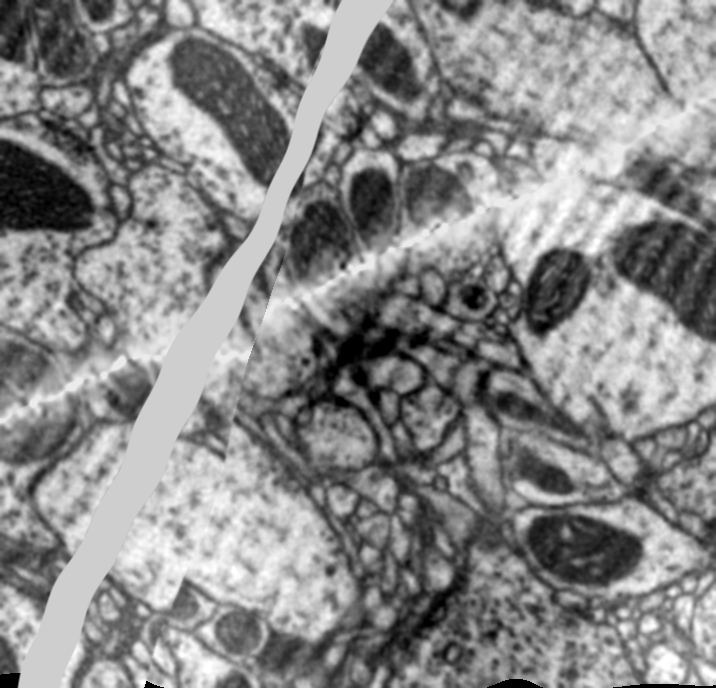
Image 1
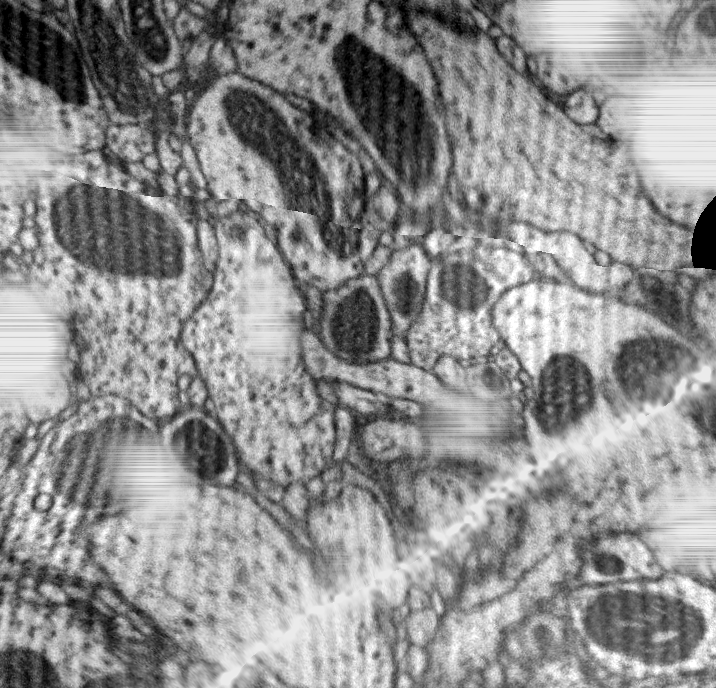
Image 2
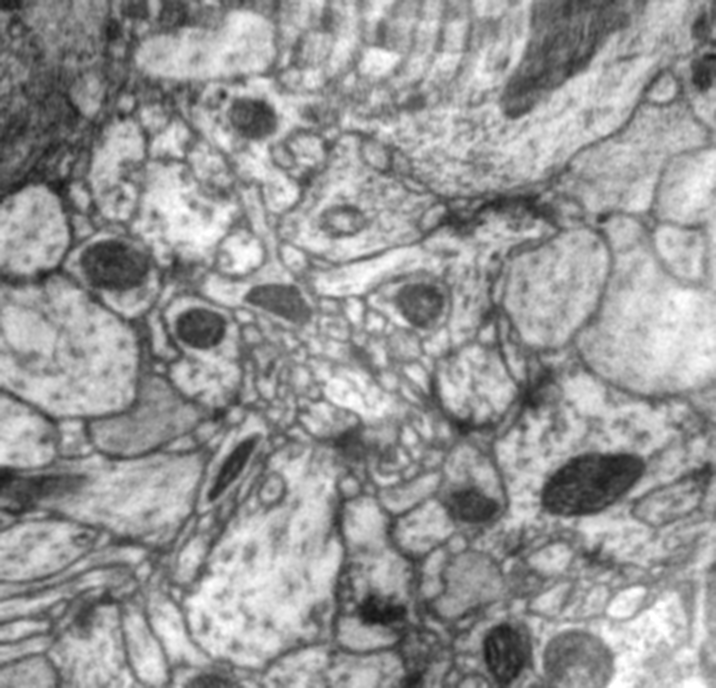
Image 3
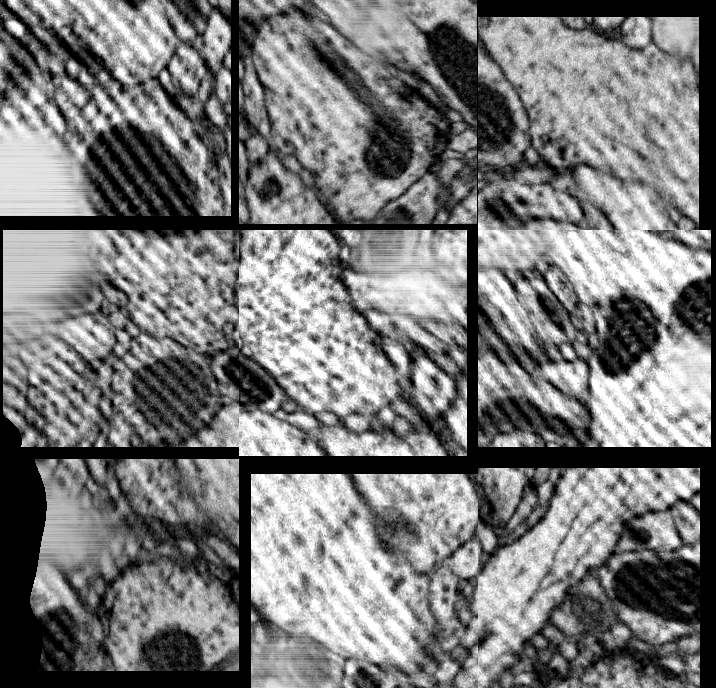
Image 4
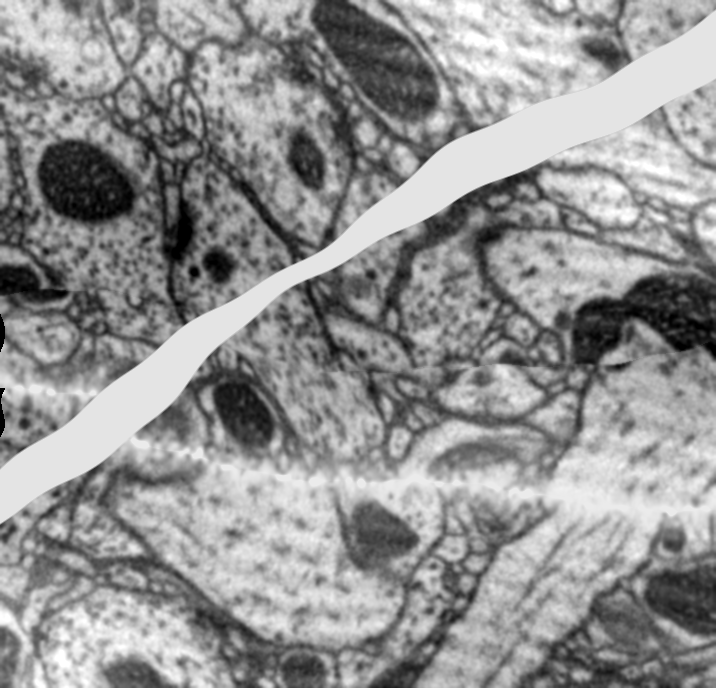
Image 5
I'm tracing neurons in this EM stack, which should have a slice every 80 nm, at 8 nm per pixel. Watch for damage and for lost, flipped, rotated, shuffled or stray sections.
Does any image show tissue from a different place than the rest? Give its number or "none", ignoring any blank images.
3

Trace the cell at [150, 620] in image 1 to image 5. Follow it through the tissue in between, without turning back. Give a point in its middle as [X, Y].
[306, 675]

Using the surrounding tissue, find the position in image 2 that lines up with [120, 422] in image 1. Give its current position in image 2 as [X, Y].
[199, 488]

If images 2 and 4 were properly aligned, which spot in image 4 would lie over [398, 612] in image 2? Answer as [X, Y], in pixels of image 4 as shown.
[462, 582]

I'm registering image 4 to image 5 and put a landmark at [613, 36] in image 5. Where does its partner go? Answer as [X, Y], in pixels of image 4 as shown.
[688, 71]

